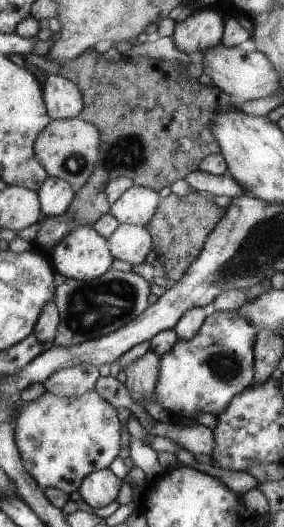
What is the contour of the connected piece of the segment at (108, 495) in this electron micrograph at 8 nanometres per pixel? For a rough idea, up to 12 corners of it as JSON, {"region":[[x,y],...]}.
{"region":[[108,468],[83,478],[85,505],[103,508],[117,498],[121,480]]}

